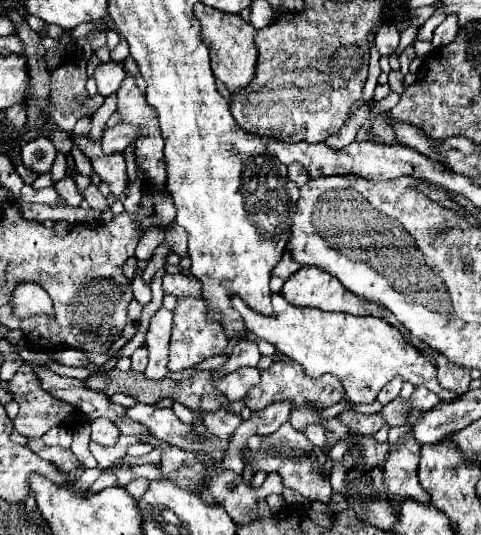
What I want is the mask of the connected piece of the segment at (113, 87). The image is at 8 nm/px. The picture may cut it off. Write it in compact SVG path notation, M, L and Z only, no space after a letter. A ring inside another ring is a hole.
M107 62L107 64L99 64L95 68L95 74L93 74L95 82L97 82L97 88L99 88L99 94L101 96L109 96L109 94L115 94L125 78L125 70L119 62Z

